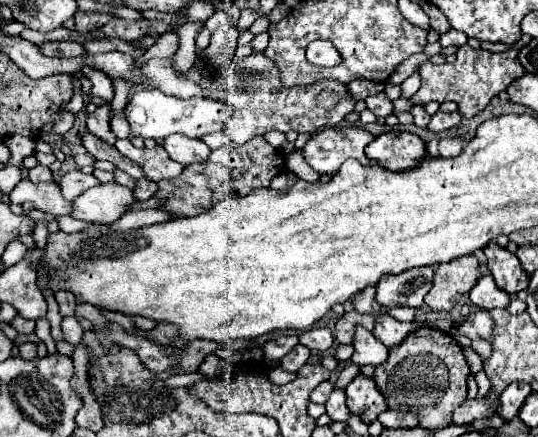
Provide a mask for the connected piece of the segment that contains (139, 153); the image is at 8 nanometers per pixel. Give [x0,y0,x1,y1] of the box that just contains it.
[115,140,183,180]

